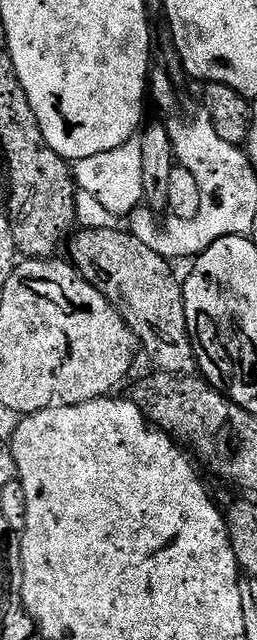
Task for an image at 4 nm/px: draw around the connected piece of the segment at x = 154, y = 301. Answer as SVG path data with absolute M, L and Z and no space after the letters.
M120 227L80 229L70 237L68 250L75 268L121 313L154 369L175 376L189 376L196 371L193 342L185 322L182 281L167 258Z

